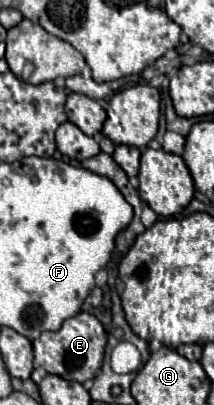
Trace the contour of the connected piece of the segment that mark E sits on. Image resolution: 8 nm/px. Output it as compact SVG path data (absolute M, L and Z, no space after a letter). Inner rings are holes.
M78 313L62 323L58 331L44 331L40 337L32 342L34 367L44 367L48 373L60 375L70 381L84 383L86 379L94 379L98 373L104 347L106 347L106 331L102 323L90 313Z

